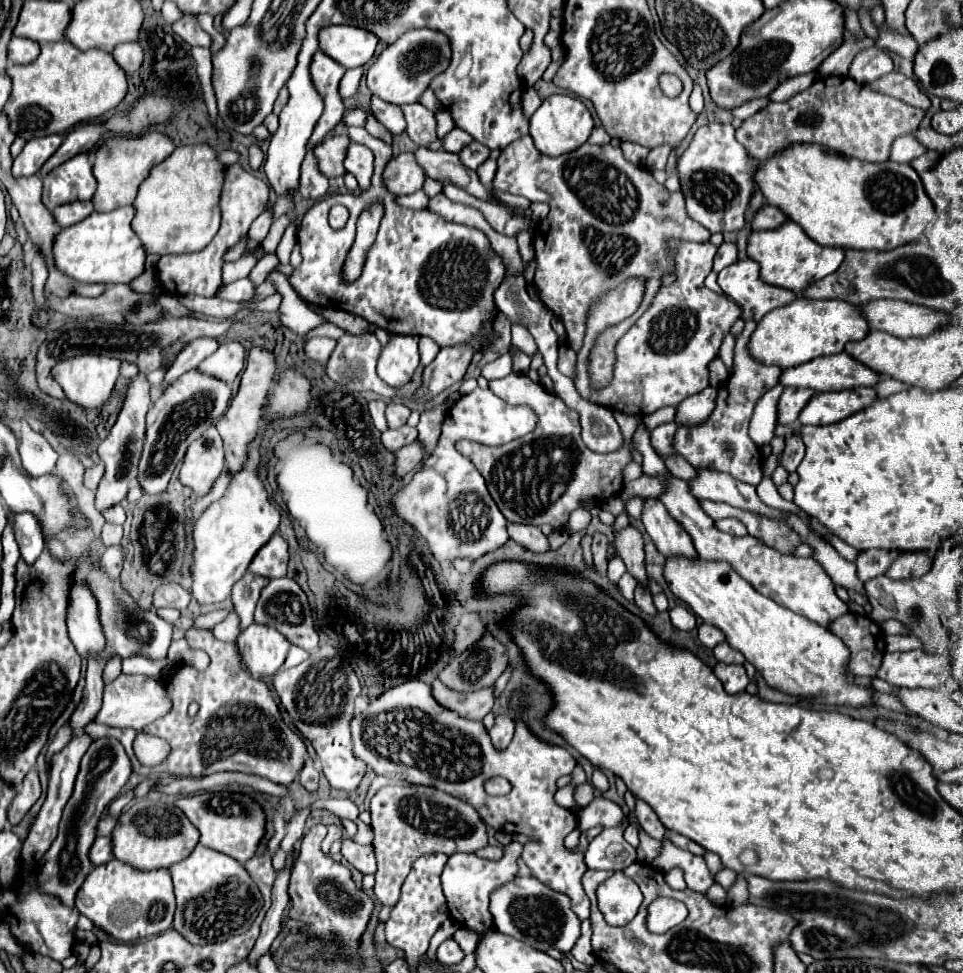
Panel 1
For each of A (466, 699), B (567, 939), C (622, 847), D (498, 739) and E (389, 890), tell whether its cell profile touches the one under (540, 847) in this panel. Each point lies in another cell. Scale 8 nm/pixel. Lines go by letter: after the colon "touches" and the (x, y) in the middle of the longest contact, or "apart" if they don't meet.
A: touches (449, 709)
B: touches (562, 895)
C: touches (584, 862)
D: touches (507, 745)
E: touches (464, 801)

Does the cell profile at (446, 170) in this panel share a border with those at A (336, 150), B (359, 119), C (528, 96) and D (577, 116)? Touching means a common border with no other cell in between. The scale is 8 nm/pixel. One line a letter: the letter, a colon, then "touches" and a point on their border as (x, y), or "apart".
A: apart
B: apart
C: apart
D: apart

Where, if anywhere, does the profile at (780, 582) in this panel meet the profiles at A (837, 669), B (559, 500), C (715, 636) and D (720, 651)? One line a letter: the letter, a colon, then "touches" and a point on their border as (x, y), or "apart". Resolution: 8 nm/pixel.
A: touches (761, 593)
B: touches (632, 432)
C: apart
D: apart

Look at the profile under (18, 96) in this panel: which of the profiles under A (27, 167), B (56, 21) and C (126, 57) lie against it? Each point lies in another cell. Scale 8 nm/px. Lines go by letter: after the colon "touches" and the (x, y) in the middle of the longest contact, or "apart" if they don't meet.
A: touches (45, 135)
B: touches (52, 41)
C: touches (119, 65)

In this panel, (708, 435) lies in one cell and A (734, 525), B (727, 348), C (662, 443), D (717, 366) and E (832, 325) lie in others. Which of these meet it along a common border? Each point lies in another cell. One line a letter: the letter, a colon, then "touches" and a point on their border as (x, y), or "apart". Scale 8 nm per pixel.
A: apart
B: touches (733, 356)
C: touches (672, 439)
D: touches (723, 382)
E: touches (755, 359)

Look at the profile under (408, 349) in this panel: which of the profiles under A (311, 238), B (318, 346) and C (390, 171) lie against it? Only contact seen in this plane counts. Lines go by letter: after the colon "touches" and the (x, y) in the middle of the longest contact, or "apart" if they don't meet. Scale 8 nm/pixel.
A: touches (405, 334)
B: apart
C: apart

